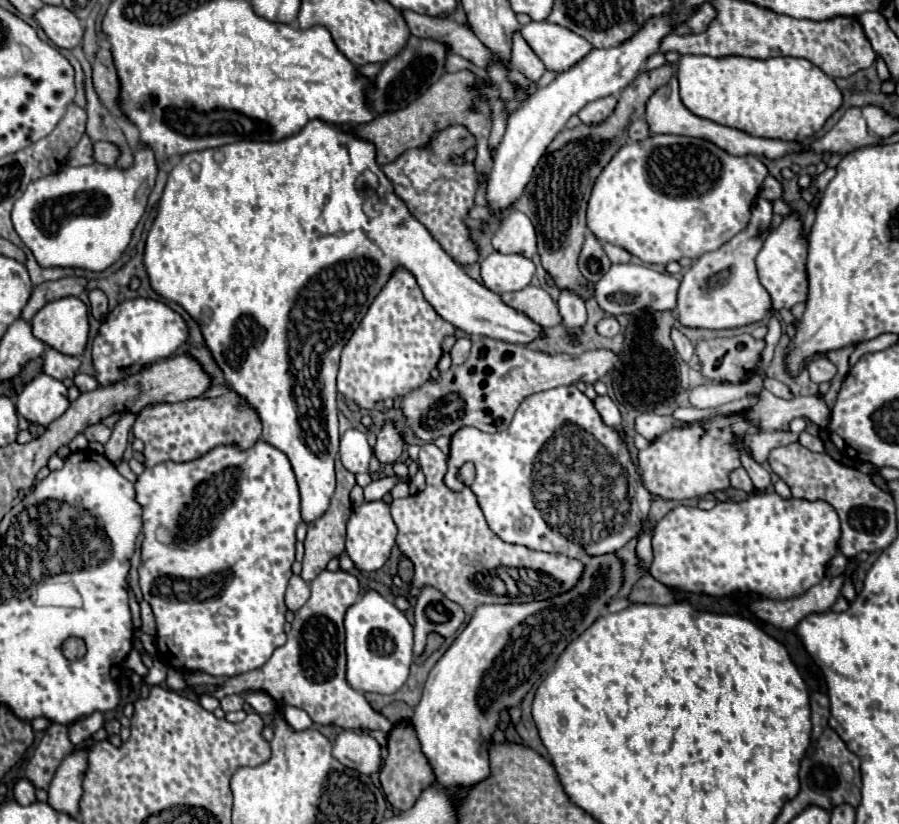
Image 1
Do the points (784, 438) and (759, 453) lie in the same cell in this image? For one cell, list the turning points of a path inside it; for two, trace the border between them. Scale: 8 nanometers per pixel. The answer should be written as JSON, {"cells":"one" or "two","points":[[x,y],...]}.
{"cells":"one","points":[[760,451]]}

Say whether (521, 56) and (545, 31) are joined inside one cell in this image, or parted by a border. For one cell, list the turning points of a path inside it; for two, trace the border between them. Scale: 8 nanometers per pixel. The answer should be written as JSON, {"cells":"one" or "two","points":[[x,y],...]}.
{"cells":"two","points":[[518,33],[521,33],[525,42],[531,47],[531,50],[545,64],[546,70]]}

